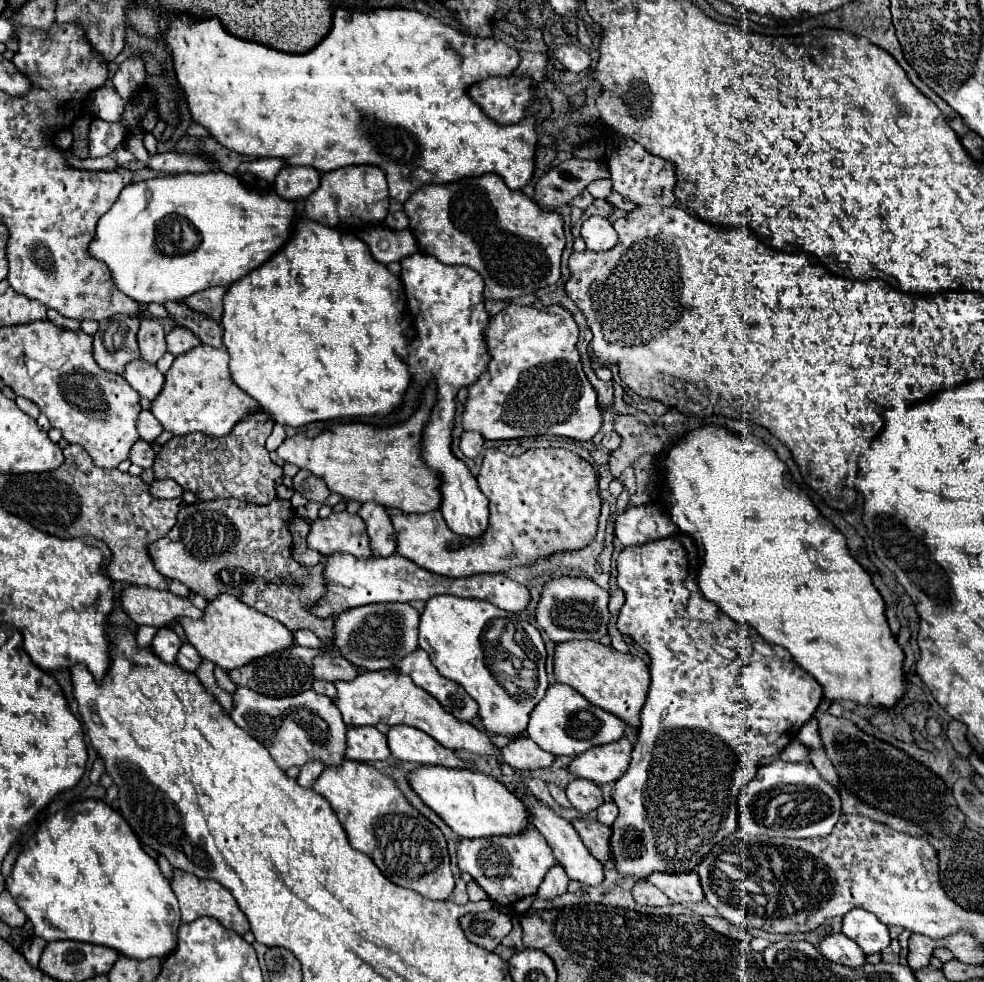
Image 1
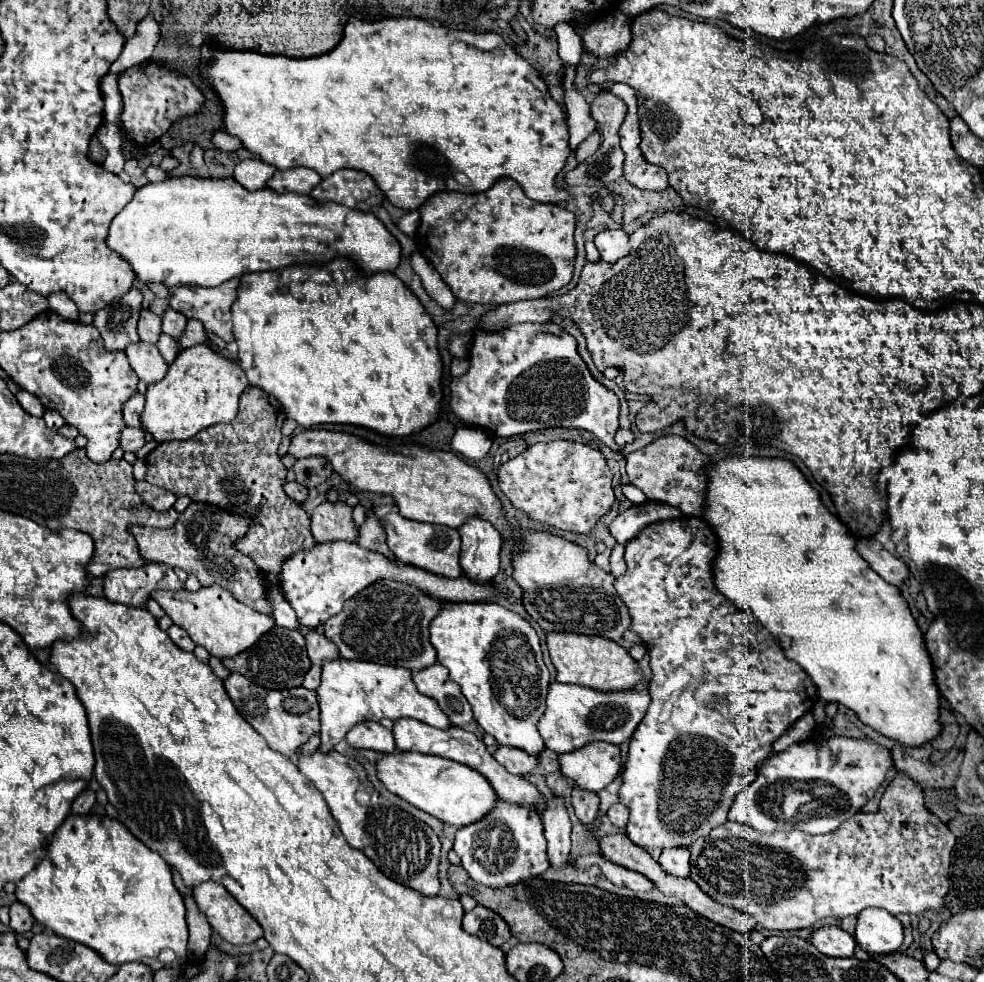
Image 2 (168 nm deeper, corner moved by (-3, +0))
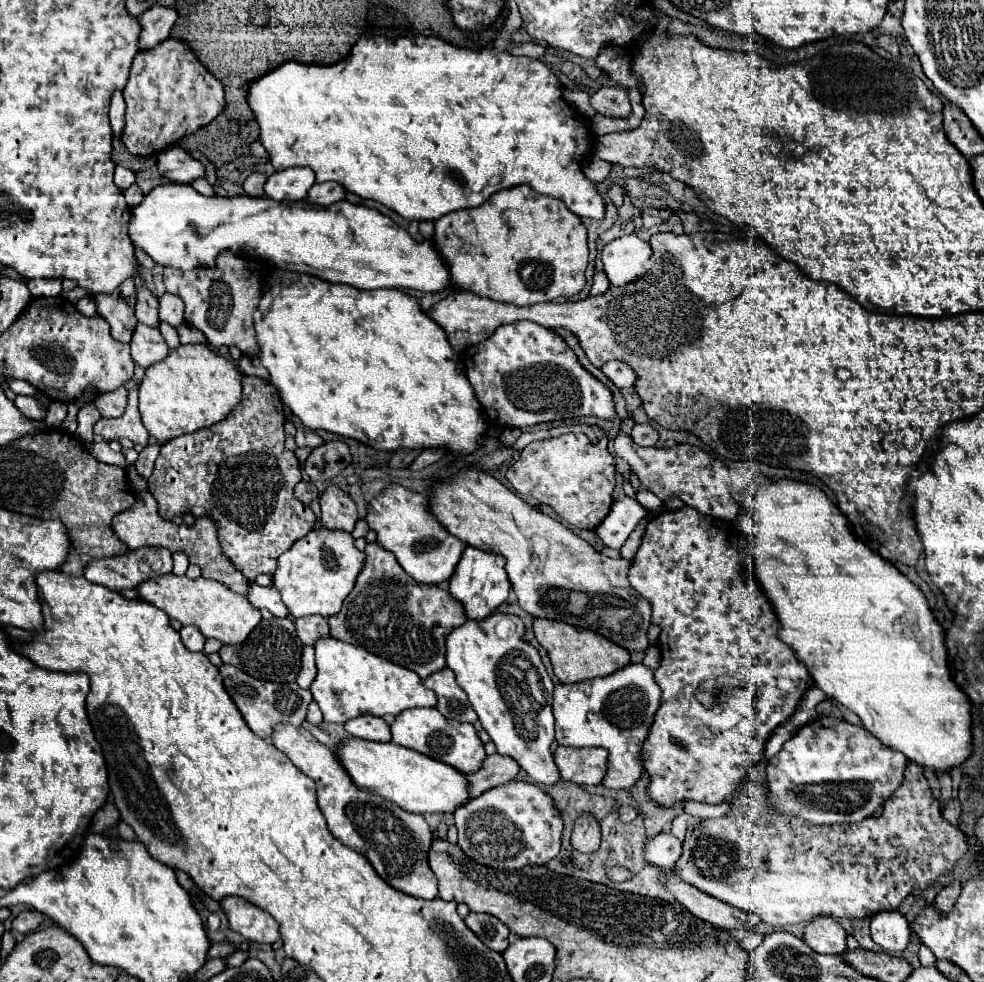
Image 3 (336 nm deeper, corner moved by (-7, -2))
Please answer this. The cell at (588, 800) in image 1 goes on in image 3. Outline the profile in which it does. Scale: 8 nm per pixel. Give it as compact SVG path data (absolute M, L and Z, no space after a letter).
M583 813L577 819L573 835L571 835L571 845L577 851L583 851L583 853L593 853L593 851L599 849L599 845L601 845L601 827L599 827L599 821L593 815Z

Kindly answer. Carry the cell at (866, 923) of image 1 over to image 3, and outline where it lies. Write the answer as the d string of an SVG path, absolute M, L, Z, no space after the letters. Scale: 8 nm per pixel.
M879 911L871 917L871 939L887 953L901 953L907 947L909 937L909 923L899 911Z

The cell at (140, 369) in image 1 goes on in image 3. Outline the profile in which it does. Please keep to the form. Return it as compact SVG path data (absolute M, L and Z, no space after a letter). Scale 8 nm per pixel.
M137 323L133 339L131 339L131 357L133 357L133 361L139 367L149 369L151 365L167 359L167 355L169 355L169 349L167 349L167 343L163 341L159 329Z

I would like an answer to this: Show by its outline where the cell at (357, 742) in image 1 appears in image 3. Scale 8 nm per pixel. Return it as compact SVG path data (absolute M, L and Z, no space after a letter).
M355 717L345 723L345 729L351 737L365 739L365 741L391 741L391 731L389 725L381 717Z

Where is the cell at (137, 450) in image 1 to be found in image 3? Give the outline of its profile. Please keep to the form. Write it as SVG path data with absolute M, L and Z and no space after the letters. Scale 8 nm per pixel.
M137 389L129 391L129 405L127 405L127 409L125 409L125 413L121 417L117 417L117 419L99 419L93 429L105 441L131 439L133 443L147 445L149 433L143 427L139 411L137 411Z

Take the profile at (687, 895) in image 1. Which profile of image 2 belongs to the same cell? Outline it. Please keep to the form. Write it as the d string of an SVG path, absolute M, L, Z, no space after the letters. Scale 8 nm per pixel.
M687 847L663 849L663 853L659 857L659 865L675 877L689 877L689 851L687 851Z

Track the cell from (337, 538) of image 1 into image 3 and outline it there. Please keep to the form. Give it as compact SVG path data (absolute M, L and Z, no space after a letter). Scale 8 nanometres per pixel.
M331 485L321 495L321 527L327 531L351 533L357 523L353 499L339 487Z

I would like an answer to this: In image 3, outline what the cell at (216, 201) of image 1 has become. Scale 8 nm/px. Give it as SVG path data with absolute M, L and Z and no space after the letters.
M165 183L151 189L143 201L131 209L131 219L127 225L129 239L135 249L145 251L155 263L163 267L173 267L177 271L191 269L215 269L217 257L223 251L245 257L267 259L275 269L297 271L315 275L329 283L347 283L357 289L381 289L381 287L411 287L419 291L441 291L451 285L447 279L447 267L439 255L435 255L429 241L415 243L405 229L401 229L387 215L363 207L353 205L349 201L339 201L327 207L311 205L307 201L275 201L269 197L205 197L197 193L189 185L181 183Z

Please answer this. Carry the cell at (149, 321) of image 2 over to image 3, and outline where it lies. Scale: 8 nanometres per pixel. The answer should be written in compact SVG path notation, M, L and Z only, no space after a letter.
M137 289L135 317L139 323L149 327L159 327L159 301L149 289Z

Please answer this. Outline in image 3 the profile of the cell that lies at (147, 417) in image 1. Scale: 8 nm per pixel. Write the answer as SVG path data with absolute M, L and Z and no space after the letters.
M121 387L119 391L113 391L111 397L107 395L101 395L97 401L95 401L95 407L99 409L99 413L103 417L119 417L123 415L125 407L127 407L127 389Z

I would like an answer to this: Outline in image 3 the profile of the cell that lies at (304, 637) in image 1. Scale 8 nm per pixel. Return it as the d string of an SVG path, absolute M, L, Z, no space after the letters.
M251 583L247 599L249 599L251 605L255 605L257 609L267 609L267 611L271 611L275 617L287 617L287 615L289 615L287 607L285 607L285 603L281 601L281 595L279 595L279 591L277 591L275 587L265 589L265 587L259 587L259 585Z

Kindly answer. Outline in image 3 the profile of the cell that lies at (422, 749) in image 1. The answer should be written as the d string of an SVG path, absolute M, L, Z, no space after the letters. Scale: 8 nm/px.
M407 709L397 715L391 725L393 743L401 747L415 749L427 757L449 763L451 767L463 773L477 773L485 761L483 743L471 723L455 723L453 719L445 719L437 709Z

